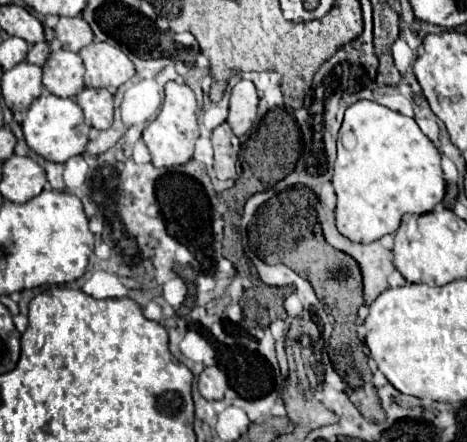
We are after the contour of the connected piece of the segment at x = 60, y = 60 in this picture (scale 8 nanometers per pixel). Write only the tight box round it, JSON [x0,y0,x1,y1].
[43,48,85,98]

